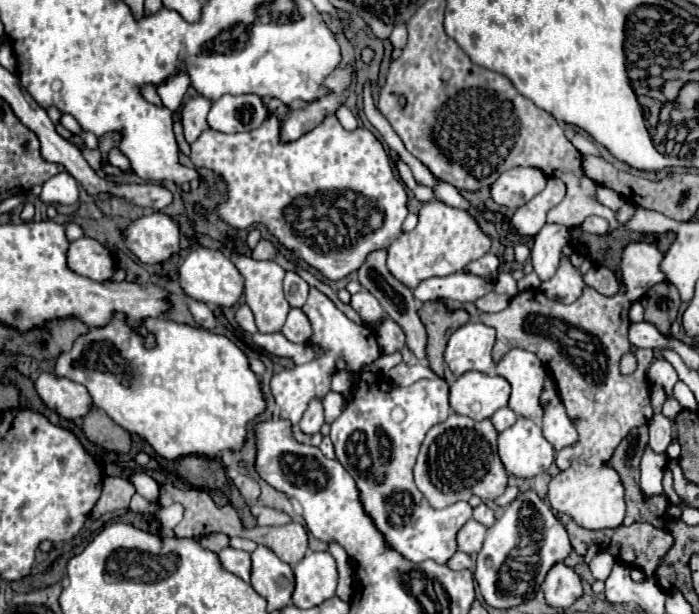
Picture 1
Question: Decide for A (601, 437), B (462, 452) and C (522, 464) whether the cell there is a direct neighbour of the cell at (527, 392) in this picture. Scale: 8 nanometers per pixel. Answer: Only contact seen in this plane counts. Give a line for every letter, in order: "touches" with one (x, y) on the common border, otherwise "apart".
A: touches (527, 351)
B: apart
C: touches (531, 419)

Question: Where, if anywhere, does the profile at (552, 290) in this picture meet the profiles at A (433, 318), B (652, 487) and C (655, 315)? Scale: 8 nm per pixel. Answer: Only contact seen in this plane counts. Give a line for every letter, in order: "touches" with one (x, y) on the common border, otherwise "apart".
A: apart
B: apart
C: apart

